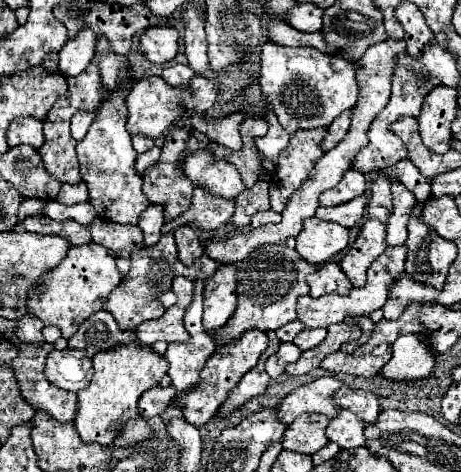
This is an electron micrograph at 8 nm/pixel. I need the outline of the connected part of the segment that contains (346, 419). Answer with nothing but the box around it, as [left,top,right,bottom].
[326,410,368,450]

